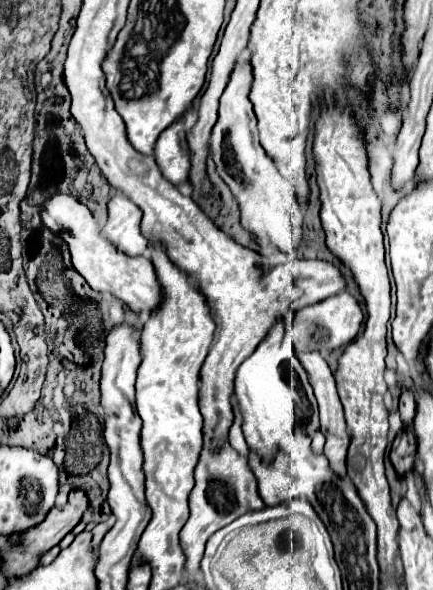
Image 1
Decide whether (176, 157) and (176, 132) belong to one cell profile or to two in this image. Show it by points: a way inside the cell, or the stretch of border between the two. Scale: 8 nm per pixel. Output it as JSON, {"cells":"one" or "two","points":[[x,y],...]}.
{"cells":"one","points":[[171,144]]}

